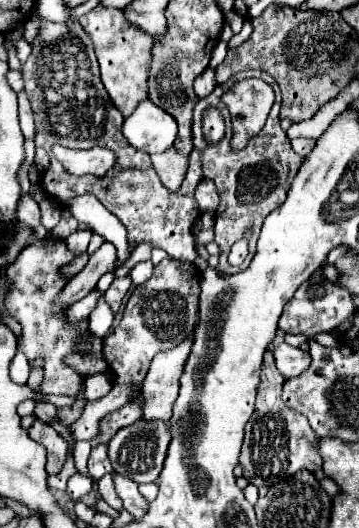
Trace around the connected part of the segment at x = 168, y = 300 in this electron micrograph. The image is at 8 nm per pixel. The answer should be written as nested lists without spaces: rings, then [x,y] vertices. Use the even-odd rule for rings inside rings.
[[[167,257],[153,271],[155,275],[133,291],[131,299],[127,301],[123,319],[115,331],[103,339],[103,355],[115,373],[115,385],[103,399],[87,403],[81,417],[69,425],[73,443],[81,439],[93,439],[99,433],[99,421],[107,413],[121,409],[129,401],[133,385],[141,385],[153,357],[161,351],[177,347],[195,331],[199,315],[199,269],[193,263],[171,261]]]

